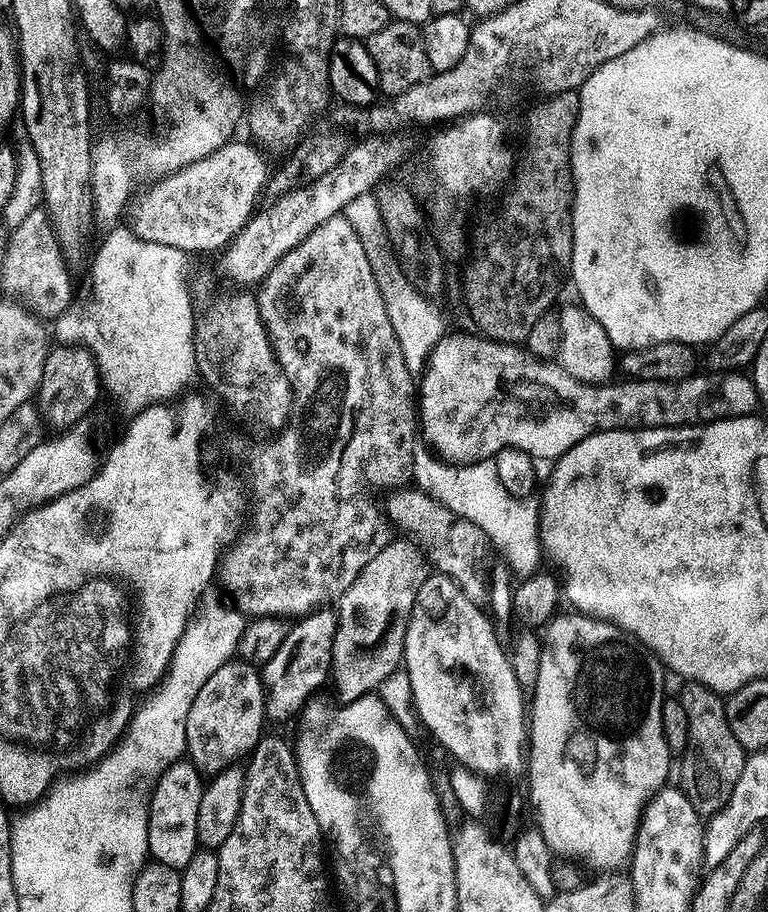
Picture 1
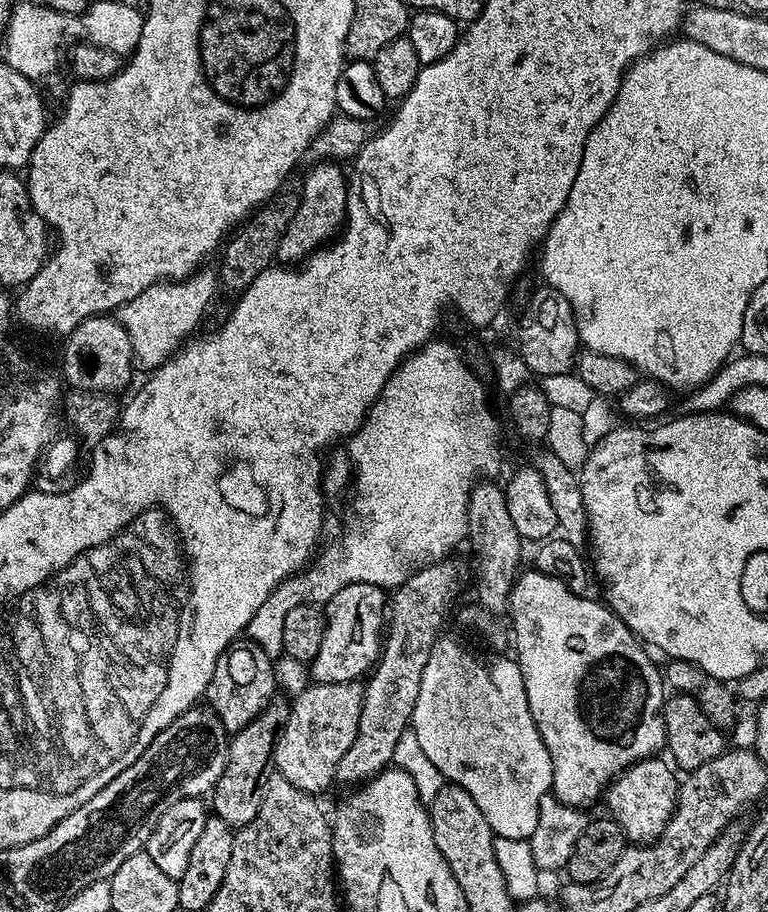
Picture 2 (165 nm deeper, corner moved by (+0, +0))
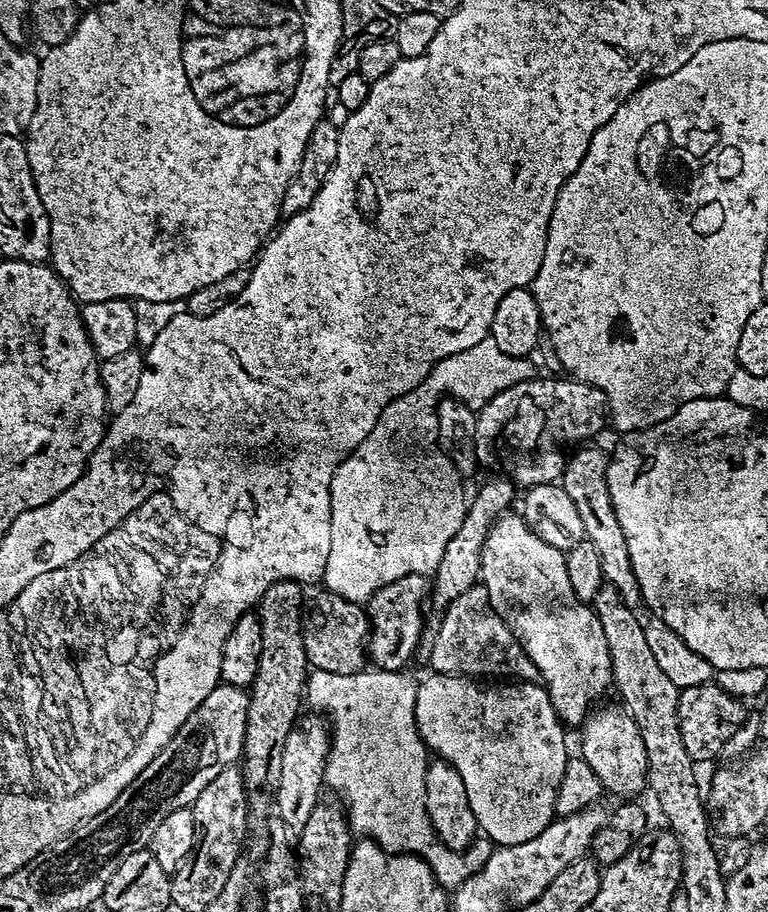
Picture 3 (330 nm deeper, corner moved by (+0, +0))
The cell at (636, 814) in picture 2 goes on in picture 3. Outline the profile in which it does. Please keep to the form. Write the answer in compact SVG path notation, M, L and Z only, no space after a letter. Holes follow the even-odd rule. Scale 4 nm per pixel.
M623 707L600 708L588 713L583 725L584 737L580 740L579 755L598 774L598 782L605 793L613 792L616 798L636 798L645 791L648 782L646 766L646 746L642 742L642 734L638 734L638 726Z

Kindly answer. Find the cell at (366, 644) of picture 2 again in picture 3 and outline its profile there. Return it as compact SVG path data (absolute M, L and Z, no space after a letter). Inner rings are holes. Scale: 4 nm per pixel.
M410 574L406 578L398 578L398 582L390 582L390 586L382 586L366 605L370 621L370 635L366 645L367 655L377 669L385 672L399 672L407 669L408 659L416 652L420 644L420 631L424 628L424 600L430 596L430 580L428 576Z

